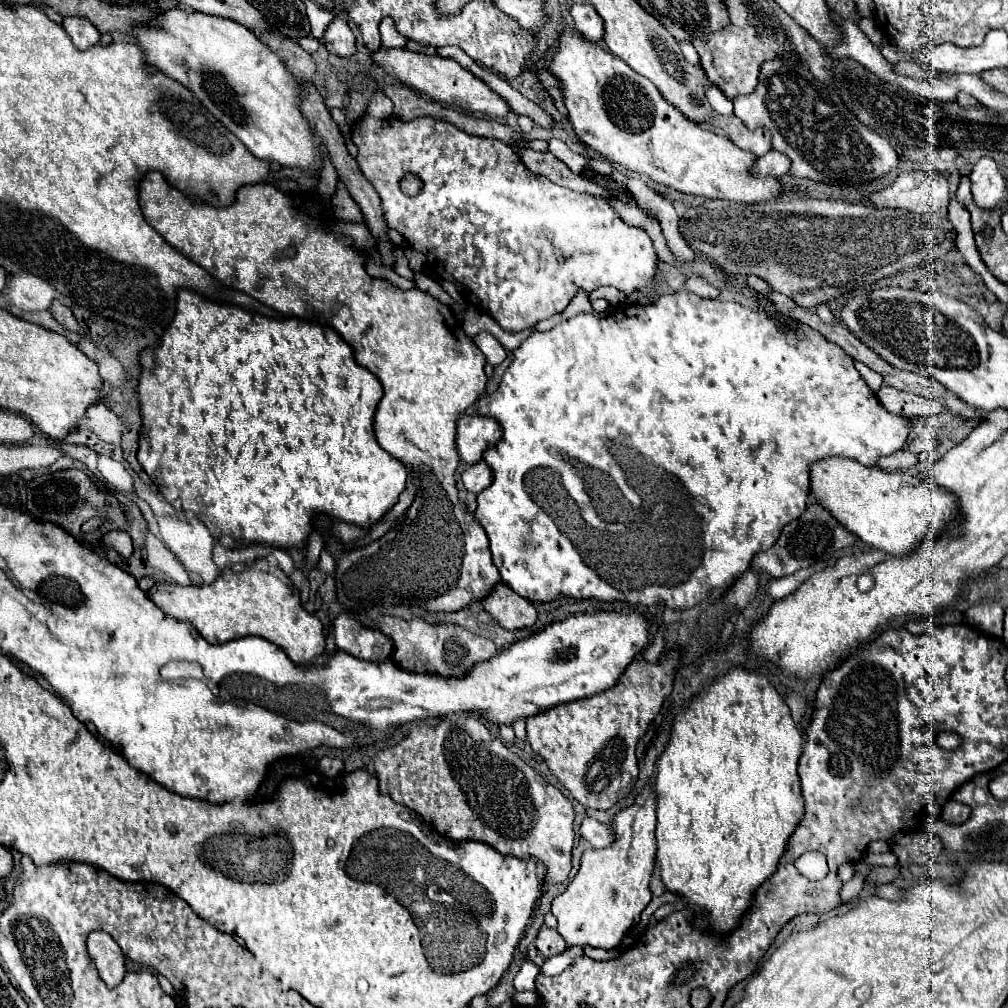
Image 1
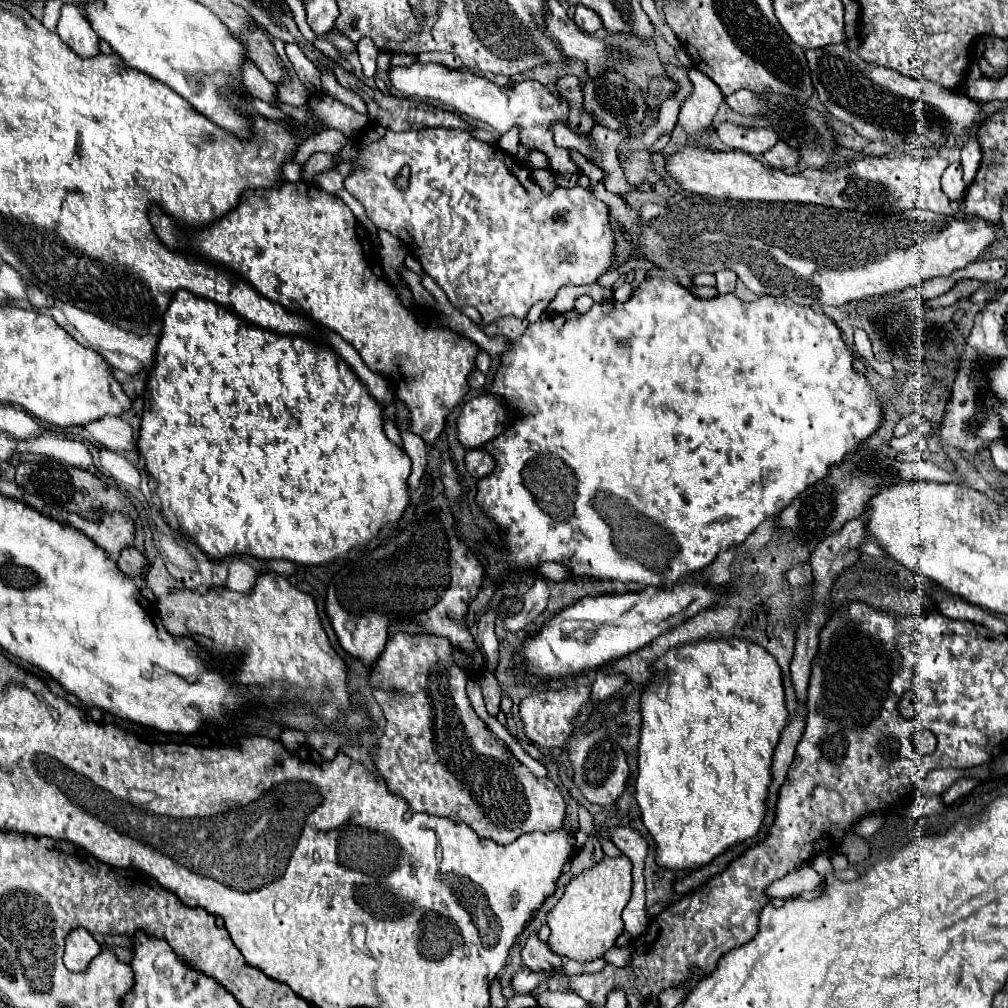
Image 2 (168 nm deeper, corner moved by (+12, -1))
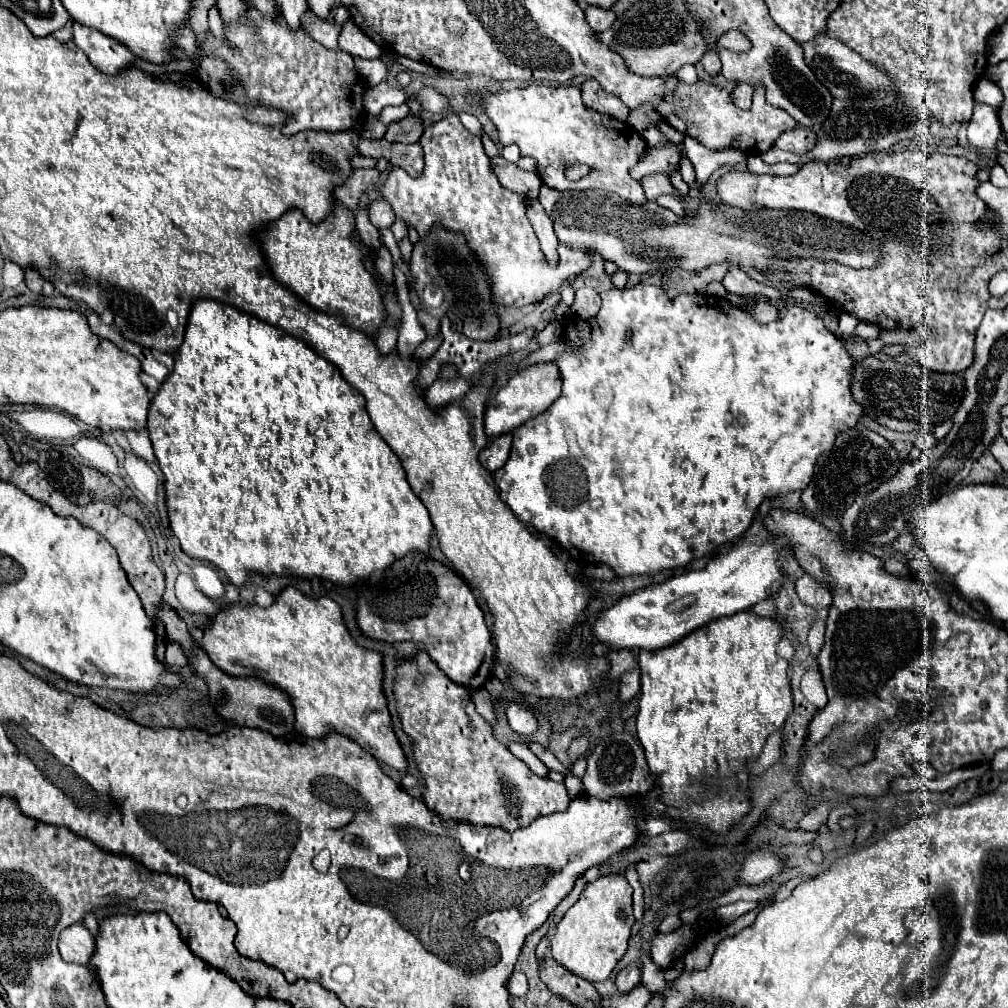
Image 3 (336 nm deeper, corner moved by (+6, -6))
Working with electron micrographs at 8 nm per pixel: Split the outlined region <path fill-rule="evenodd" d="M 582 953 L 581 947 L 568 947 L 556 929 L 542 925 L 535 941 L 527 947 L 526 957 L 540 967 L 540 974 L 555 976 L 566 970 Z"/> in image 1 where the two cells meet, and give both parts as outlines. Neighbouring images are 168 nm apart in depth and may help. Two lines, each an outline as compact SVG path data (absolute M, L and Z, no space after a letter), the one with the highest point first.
M542 925L535 941L527 947L526 957L530 962L540 967L546 960L561 954L565 949L568 949L568 944L565 943L559 932Z
M568 947L559 955L553 956L546 960L542 966L540 966L540 974L545 976L555 976L561 974L563 970L566 970L568 966L574 961L576 957L581 956L583 950L581 947Z

